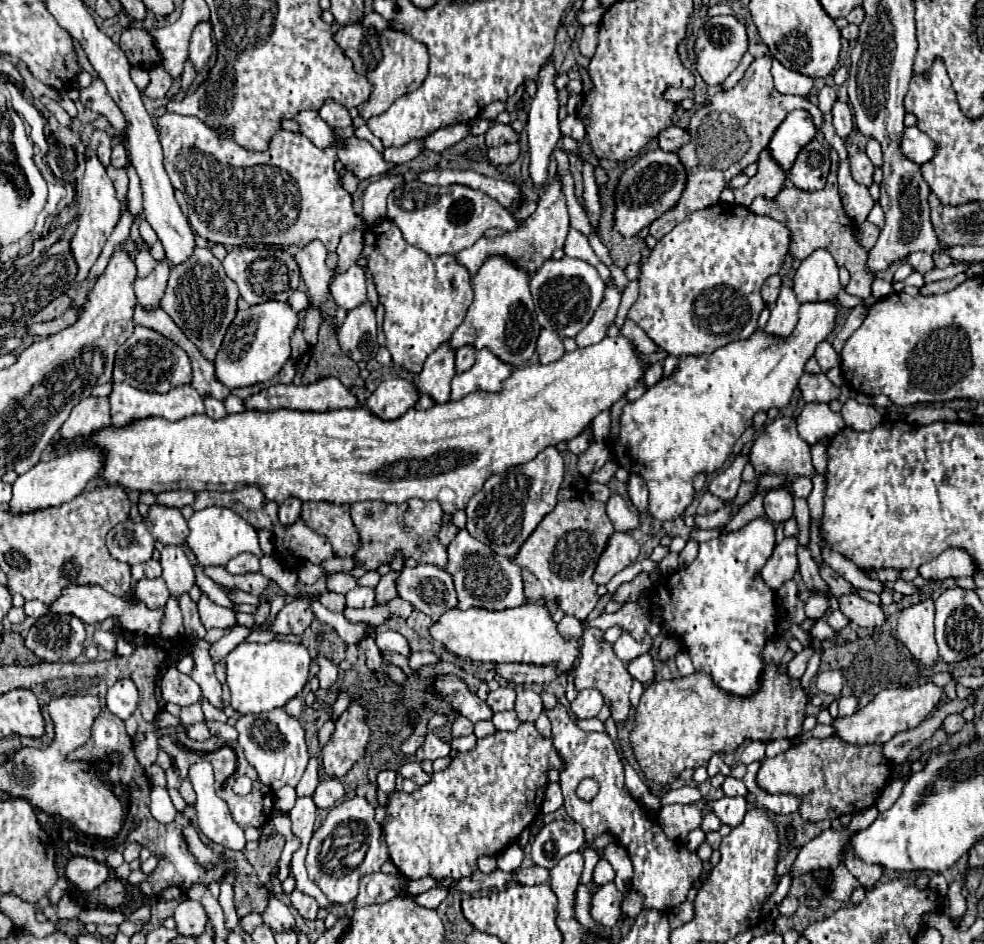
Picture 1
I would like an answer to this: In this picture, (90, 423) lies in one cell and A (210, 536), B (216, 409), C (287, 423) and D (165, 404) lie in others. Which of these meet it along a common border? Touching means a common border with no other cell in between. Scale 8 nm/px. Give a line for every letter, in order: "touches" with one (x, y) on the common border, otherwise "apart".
A: apart
B: apart
C: touches (87, 435)
D: touches (109, 410)

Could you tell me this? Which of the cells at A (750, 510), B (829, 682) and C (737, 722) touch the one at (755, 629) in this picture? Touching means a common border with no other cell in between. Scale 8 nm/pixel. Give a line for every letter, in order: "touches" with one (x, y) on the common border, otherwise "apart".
A: touches (744, 525)
B: apart
C: touches (730, 691)

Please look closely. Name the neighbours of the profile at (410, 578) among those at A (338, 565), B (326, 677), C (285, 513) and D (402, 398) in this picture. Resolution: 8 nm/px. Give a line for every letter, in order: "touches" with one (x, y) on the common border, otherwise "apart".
A: apart
B: apart
C: apart
D: apart

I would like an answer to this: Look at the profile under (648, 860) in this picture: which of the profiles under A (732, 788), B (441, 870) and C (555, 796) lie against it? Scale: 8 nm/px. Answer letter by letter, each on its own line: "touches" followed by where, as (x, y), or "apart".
A: apart
B: touches (559, 754)
C: touches (561, 793)

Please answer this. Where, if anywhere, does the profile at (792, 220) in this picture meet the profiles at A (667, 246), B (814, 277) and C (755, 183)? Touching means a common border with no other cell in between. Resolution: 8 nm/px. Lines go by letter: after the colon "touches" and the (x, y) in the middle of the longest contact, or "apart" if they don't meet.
A: touches (777, 221)
B: touches (827, 251)
C: touches (766, 197)

